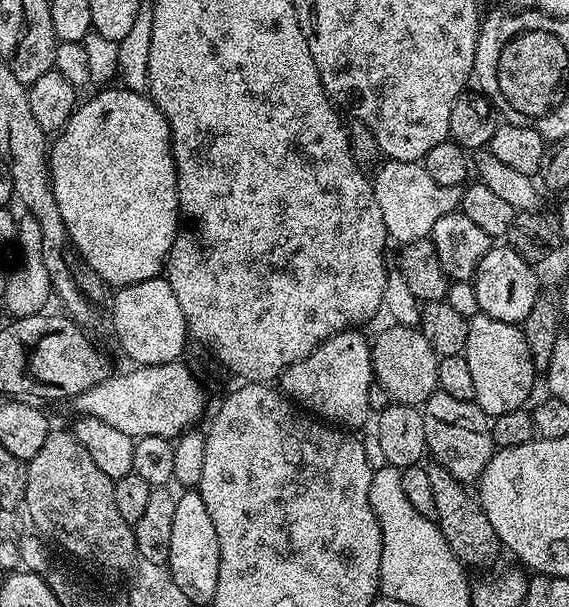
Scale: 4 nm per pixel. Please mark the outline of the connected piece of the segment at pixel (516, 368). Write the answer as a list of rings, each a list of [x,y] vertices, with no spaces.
[[[480,314],[470,315],[468,322],[467,346],[463,355],[467,358],[467,367],[475,381],[475,403],[490,418],[524,409],[530,403],[533,383],[539,380],[531,350],[527,350],[524,331],[518,325],[499,322],[499,318]]]

